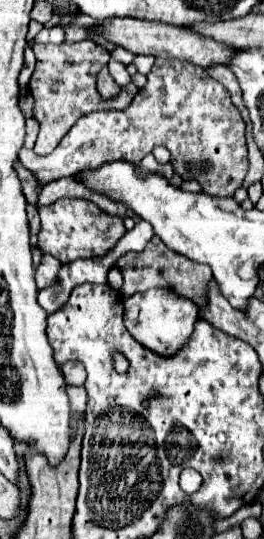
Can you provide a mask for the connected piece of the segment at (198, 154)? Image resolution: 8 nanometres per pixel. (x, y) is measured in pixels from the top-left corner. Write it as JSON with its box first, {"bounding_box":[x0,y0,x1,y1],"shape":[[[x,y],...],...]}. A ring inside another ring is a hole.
{"bounding_box":[18,62,248,196],"shape":[[[156,62],[146,86],[138,90],[128,108],[86,114],[72,126],[52,154],[38,156],[34,150],[22,148],[18,158],[46,184],[108,160],[124,158],[136,164],[160,144],[170,150],[174,170],[184,180],[198,180],[206,194],[232,196],[248,174],[246,122],[232,104],[230,92],[200,70],[200,66],[192,66],[192,62]]]}

